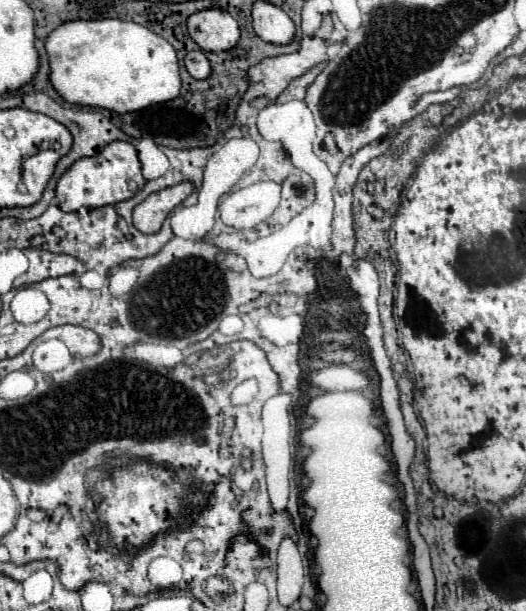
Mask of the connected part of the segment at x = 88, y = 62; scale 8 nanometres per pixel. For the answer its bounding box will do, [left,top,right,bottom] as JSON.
[47,20,181,112]

